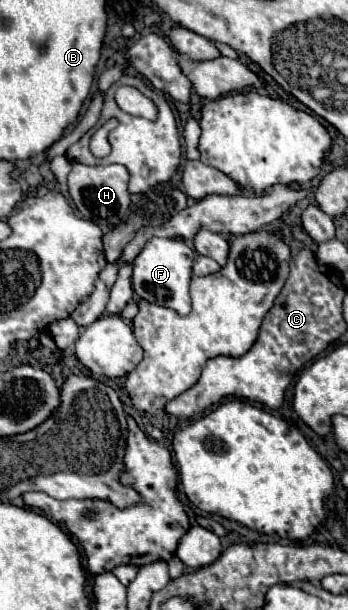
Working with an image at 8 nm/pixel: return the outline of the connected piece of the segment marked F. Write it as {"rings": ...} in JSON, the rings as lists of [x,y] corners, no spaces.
{"rings":[[[153,236],[151,240],[147,240],[147,244],[133,260],[133,276],[131,276],[133,292],[141,300],[171,308],[181,316],[189,314],[191,312],[189,280],[191,280],[193,260],[195,260],[195,252],[183,240]]]}

